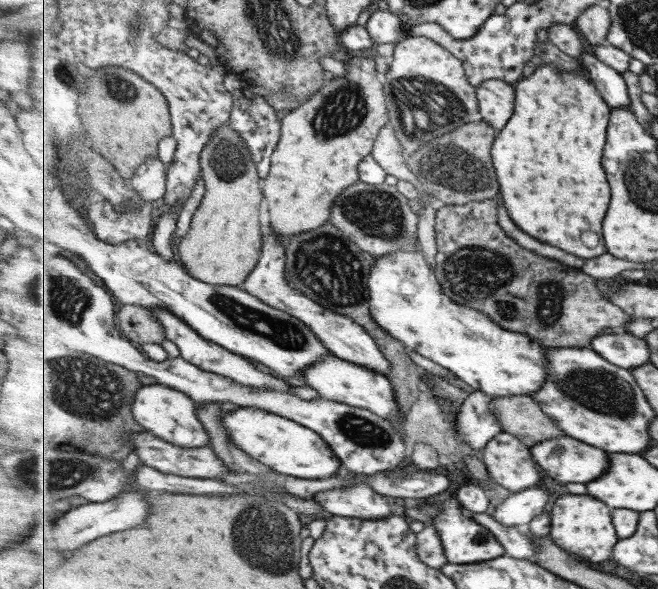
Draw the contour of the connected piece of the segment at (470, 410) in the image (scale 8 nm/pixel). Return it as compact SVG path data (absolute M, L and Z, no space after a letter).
M475 391L459 405L459 414L455 420L455 431L459 441L473 451L483 450L487 444L503 432L501 423L495 415L493 397Z

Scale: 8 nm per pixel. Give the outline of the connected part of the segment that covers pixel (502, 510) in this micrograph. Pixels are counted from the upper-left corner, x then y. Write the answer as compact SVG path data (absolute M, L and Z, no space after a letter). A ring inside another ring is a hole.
M531 487L512 493L495 509L489 510L489 513L497 520L497 523L526 529L537 516L544 513L547 502L549 502L547 490Z

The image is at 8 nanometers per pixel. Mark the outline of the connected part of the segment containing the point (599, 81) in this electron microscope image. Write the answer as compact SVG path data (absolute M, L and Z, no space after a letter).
M583 53L580 60L587 70L588 75L597 85L600 93L604 95L605 100L613 109L629 108L631 106L631 98L627 92L627 84L623 80L620 72L615 68L605 64L594 54Z

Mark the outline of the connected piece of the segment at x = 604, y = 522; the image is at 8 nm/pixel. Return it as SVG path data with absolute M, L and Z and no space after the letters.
M565 493L553 504L552 530L550 538L572 556L583 558L585 562L605 562L612 558L620 537L612 522L614 509L601 499L589 494L579 495Z

